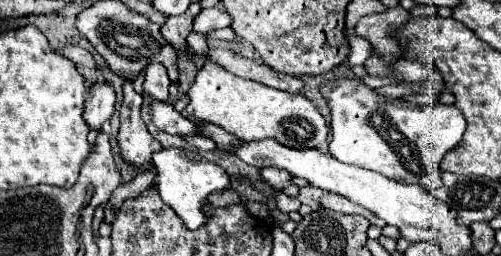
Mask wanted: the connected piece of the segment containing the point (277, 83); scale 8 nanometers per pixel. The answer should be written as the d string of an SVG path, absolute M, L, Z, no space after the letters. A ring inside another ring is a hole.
M208 49L206 55L208 55L210 61L218 63L226 71L230 71L230 73L242 77L242 79L252 79L252 81L258 81L258 83L264 83L268 87L282 89L282 91L288 91L288 93L302 93L302 89L304 89L302 79L280 73L280 71L274 71L274 69L270 69L268 65L264 65L260 61L244 59L236 53L232 53L232 51Z

